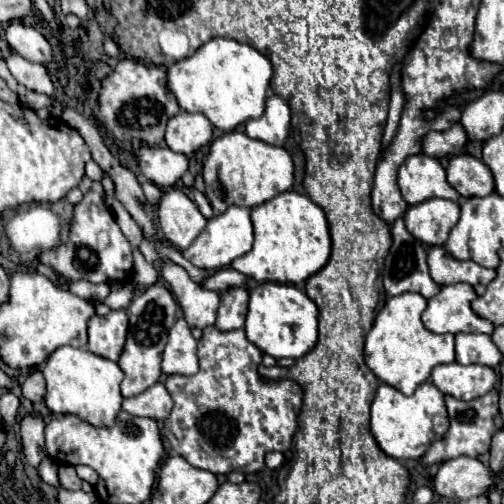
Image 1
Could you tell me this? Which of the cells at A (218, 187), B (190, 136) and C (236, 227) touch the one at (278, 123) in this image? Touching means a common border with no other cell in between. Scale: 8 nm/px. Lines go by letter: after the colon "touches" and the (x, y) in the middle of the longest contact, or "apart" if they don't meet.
A: touches (260, 139)
B: apart
C: apart

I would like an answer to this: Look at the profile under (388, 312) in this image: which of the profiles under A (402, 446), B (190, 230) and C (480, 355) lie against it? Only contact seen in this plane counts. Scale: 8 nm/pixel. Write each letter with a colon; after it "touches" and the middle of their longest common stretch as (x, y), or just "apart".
A: touches (401, 391)
B: apart
C: touches (454, 347)

